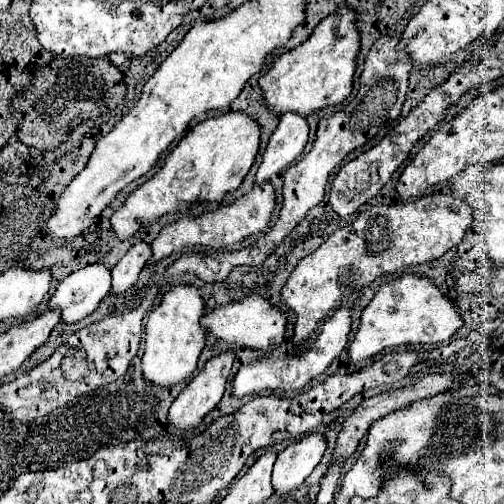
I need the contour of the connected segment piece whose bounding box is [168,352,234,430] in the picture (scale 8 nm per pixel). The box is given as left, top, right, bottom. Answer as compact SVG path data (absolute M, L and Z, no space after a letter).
M222 352L218 356L214 356L212 360L206 362L206 366L188 382L188 386L178 394L176 402L170 406L168 412L168 424L176 426L180 430L194 430L196 426L202 424L202 420L218 406L218 402L222 400L224 388L226 388L226 380L230 374L234 362L234 354L232 352Z

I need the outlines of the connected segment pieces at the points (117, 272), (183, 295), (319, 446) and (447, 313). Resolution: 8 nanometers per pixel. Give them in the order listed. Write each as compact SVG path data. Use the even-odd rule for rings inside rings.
M144 242L134 244L122 256L122 260L112 268L112 290L110 290L110 294L118 296L118 294L126 292L128 288L132 288L138 280L140 270L146 266L148 260L150 260L150 246Z
M174 286L164 294L162 304L154 308L146 322L142 374L148 384L170 388L192 376L204 348L204 328L200 326L202 314L204 302L194 286Z
M312 432L300 442L294 442L286 450L282 450L276 458L272 472L274 492L278 496L288 496L290 492L298 490L302 482L318 466L320 458L324 456L324 450L326 450L326 440L318 432Z
M412 274L400 276L380 286L372 302L364 308L360 326L348 348L350 362L358 364L394 346L418 346L418 344L446 342L462 324L464 324L462 316L456 312L454 304L446 300L444 294L434 286L434 282L430 282L424 276L420 278Z

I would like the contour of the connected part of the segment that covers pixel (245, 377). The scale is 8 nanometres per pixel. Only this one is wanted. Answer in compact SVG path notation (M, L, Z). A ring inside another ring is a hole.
M338 308L332 318L324 322L324 328L318 336L318 340L312 344L308 352L302 356L292 356L292 358L264 358L254 364L242 366L238 374L232 380L232 390L236 398L244 398L246 394L258 394L258 390L300 390L306 384L310 384L314 378L318 378L330 364L332 360L344 350L348 342L348 332L350 332L350 310L348 308Z

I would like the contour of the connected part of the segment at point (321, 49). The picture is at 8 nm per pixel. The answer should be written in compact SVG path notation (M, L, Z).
M340 8L338 12L324 18L306 42L274 60L272 68L258 80L270 112L294 112L306 118L308 114L322 108L342 104L350 96L356 56L360 50L360 38L354 20L356 14L352 10Z

